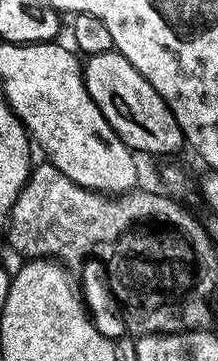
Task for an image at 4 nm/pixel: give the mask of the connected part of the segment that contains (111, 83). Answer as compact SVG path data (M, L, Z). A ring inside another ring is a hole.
M113 51L86 57L83 64L83 80L89 94L113 126L113 130L136 153L148 152L151 156L163 156L175 148L175 140L182 141L183 130L173 110L153 90L153 86L139 73L137 66L121 53Z

